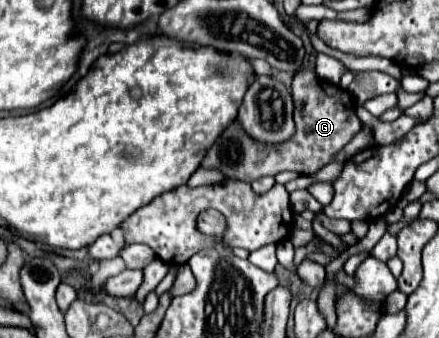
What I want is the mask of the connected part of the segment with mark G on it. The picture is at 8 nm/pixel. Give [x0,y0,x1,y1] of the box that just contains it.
[203,67,363,183]

